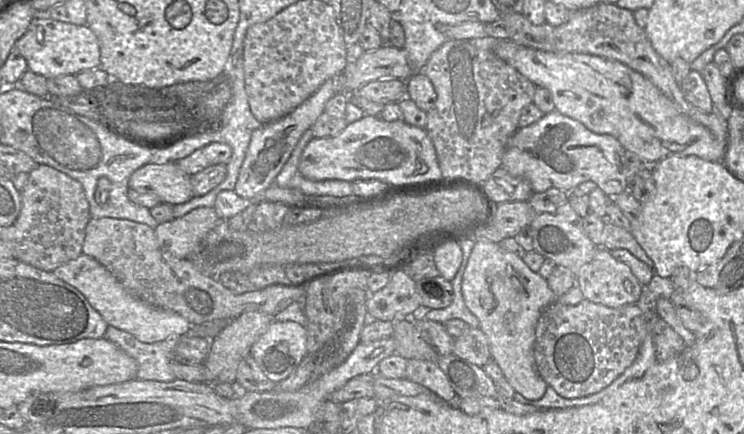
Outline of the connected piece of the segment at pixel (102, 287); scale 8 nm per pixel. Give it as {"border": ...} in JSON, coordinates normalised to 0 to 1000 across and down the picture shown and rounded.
{"border":[[[113,583],[79,613],[70,629],[106,668],[147,751],[169,763],[190,788],[208,790],[230,774],[247,772],[258,751],[239,721],[207,707],[179,682],[148,624]]]}

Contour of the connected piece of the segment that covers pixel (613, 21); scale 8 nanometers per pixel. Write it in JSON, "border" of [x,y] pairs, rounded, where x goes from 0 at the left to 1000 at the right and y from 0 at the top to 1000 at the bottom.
{"border":[[[805,5],[788,21],[767,28],[763,48],[745,67],[749,124],[784,122],[832,141],[871,180],[909,247],[930,276],[948,290],[966,325],[977,325],[976,258],[948,260],[925,235],[907,187],[902,150],[876,108],[866,67],[860,65],[848,23],[828,9]]]}

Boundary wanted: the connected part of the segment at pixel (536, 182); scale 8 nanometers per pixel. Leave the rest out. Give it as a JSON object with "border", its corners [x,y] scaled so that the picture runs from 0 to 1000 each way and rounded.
{"border":[[[745,253],[716,286],[696,300],[684,320],[675,380],[687,403],[707,412],[716,445],[749,433],[759,442],[788,417],[800,419],[817,452],[844,438],[836,359],[841,343],[824,313],[802,309],[778,279]]]}

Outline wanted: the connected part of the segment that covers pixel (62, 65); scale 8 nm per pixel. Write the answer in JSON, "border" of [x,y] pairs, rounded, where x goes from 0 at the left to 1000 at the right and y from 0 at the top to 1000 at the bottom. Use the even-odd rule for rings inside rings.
{"border":[[[52,32],[43,46],[34,78],[20,99],[36,141],[36,161],[60,180],[83,173],[102,173],[112,161],[134,154],[133,94],[125,71],[114,58],[99,58],[73,46],[62,32]]]}

